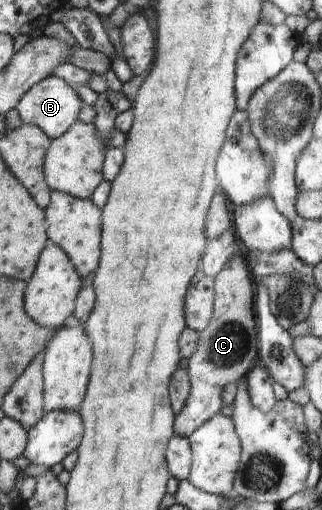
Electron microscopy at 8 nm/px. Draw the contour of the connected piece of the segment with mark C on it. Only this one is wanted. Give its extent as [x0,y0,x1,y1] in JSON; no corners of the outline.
[175,254,257,438]

